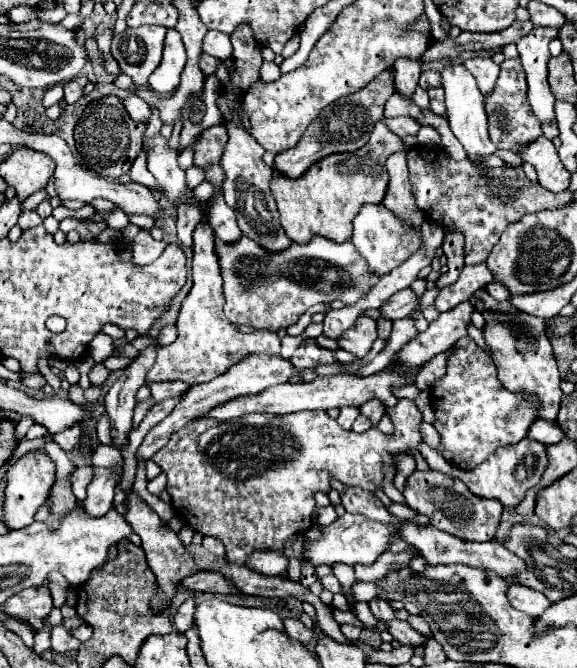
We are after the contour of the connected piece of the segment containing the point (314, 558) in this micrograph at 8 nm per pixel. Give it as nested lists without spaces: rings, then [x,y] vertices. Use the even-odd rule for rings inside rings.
[[[344,514],[336,518],[336,522],[332,522],[330,526],[324,526],[322,540],[312,540],[308,542],[308,546],[304,546],[302,558],[310,560],[314,566],[318,564],[332,566],[334,562],[344,562],[350,566],[354,564],[368,566],[368,564],[374,564],[376,558],[388,548],[388,538],[392,538],[394,534],[396,534],[394,526],[384,526],[382,522],[374,522],[358,514]]]

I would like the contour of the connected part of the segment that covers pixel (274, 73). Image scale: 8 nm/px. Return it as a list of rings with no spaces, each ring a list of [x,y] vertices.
[[[264,62],[260,68],[260,80],[262,82],[274,82],[276,78],[280,78],[280,68],[274,62]]]

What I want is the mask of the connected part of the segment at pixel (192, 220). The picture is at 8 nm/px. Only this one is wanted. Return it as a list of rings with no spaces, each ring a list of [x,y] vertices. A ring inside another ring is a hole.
[[[178,206],[178,238],[184,246],[192,246],[192,232],[198,226],[198,222],[202,220],[200,210],[196,210],[196,206]]]

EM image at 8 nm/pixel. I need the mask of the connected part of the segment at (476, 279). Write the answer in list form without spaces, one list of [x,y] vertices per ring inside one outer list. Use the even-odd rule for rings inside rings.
[[[484,262],[474,266],[464,266],[460,272],[460,278],[454,284],[440,290],[434,306],[438,308],[438,312],[452,310],[456,304],[468,300],[476,290],[480,290],[490,282],[492,282],[492,272]]]

